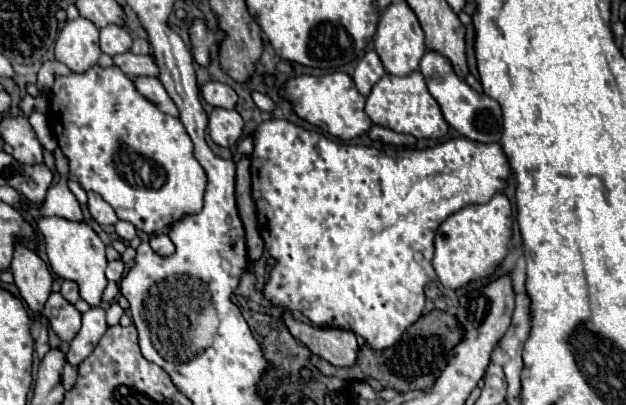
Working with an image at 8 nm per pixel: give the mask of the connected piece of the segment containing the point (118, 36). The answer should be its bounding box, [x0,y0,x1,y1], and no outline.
[101,24,131,56]

